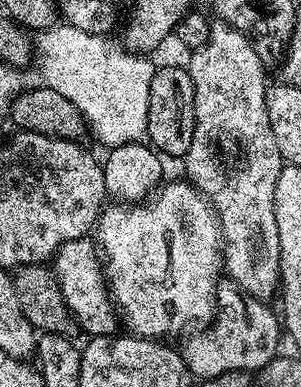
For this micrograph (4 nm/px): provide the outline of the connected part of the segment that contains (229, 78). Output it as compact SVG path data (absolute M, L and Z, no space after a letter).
M220 19L210 24L207 43L192 50L190 57L193 58L187 61L187 68L195 91L195 127L191 147L183 158L184 176L204 197L208 197L217 222L221 224L223 269L228 280L258 301L268 302L269 296L278 292L281 279L279 227L275 227L275 183L283 162L275 144L275 134L271 131L271 119L267 119L266 62L246 34Z

